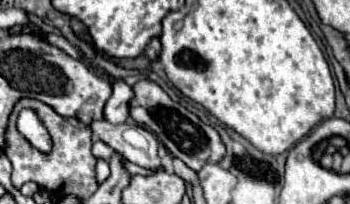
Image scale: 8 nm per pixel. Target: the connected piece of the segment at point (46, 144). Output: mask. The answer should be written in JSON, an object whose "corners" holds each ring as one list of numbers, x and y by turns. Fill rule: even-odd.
{"corners":[[24,108,18,114,16,128,26,138,26,142,30,146,34,146,36,150,40,150,42,154,50,154,50,150,52,150,52,138,50,138,44,122,40,120,40,116,38,116,38,112,34,108]]}

